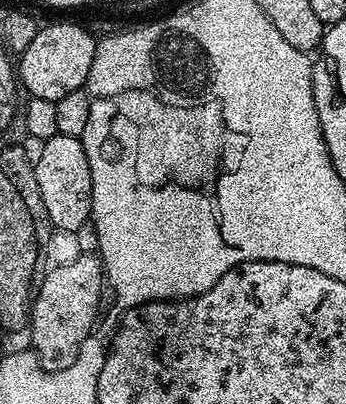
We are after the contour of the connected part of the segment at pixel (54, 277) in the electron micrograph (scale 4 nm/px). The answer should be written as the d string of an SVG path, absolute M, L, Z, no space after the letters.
M96 254L81 255L78 259L69 259L66 263L58 265L54 271L45 275L45 280L40 280L35 294L31 300L31 314L27 324L27 331L33 334L33 347L35 358L41 362L46 371L62 371L75 361L83 341L94 334L97 323L97 314L101 311L101 294L106 294L105 268L101 266L100 258Z

